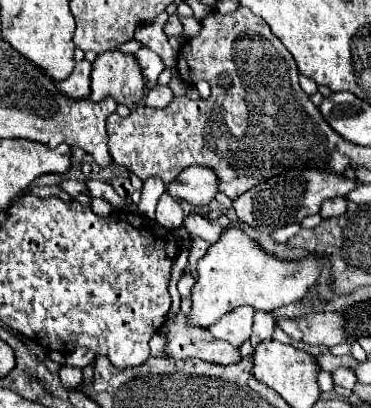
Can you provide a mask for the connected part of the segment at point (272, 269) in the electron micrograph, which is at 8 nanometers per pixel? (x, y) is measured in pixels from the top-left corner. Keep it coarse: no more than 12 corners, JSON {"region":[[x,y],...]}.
{"region":[[229,227],[197,263],[189,323],[301,301],[323,261]]}

